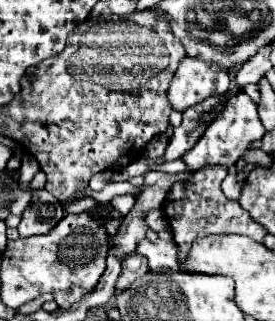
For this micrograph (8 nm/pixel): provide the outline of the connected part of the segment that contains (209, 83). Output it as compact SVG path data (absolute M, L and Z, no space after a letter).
M185 57L171 81L167 97L175 111L185 111L211 95L225 95L227 91L227 73L215 73L215 69L207 69L203 61Z

